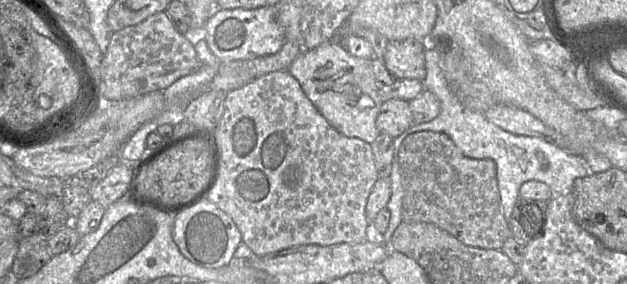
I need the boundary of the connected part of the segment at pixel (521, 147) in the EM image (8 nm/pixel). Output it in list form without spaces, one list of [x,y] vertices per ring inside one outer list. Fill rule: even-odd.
[[[426,45],[424,55],[426,77],[423,84],[425,90],[432,92],[438,98],[441,110],[433,120],[413,124],[400,136],[396,137],[394,139],[396,148],[401,147],[403,140],[413,133],[421,131],[442,132],[451,138],[464,156],[472,159],[490,159],[494,161],[501,206],[508,227],[513,209],[519,199],[519,189],[523,183],[530,180],[543,182],[550,187],[554,197],[570,193],[573,191],[574,181],[577,178],[592,174],[578,155],[538,137],[507,132],[488,121],[484,113],[468,109],[450,87],[439,50]]]

